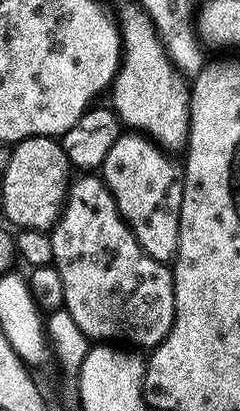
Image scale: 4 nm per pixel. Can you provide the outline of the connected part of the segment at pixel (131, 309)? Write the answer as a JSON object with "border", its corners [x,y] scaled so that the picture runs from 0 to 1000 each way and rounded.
{"border":[[[383,418],[329,428],[338,433],[304,431],[288,440],[250,528],[208,569],[221,599],[213,645],[233,652],[250,706],[267,713],[258,745],[308,774],[354,825],[383,822],[367,827],[400,837],[529,837],[600,856],[629,854],[667,839],[725,788],[733,742],[717,650],[642,635],[575,594],[558,564],[492,516],[492,496],[475,496],[475,477],[442,457],[429,431]]]}

